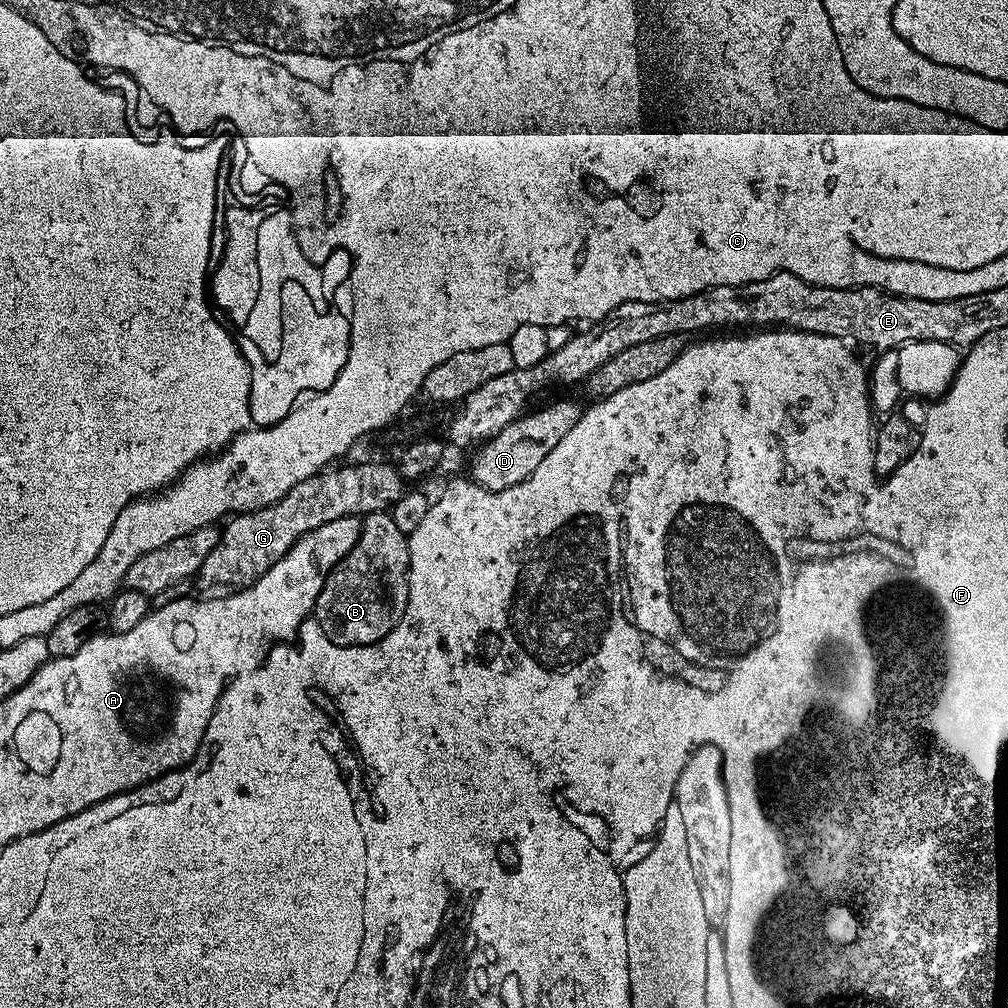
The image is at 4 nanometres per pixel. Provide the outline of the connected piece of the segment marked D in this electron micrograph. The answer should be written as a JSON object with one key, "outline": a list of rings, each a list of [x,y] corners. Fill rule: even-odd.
{"outline":[[[558,400],[537,412],[529,411],[510,422],[497,436],[484,441],[475,449],[476,457],[472,460],[470,479],[473,484],[482,486],[491,492],[508,490],[510,486],[518,486],[518,482],[526,482],[530,474],[562,442],[563,438],[574,430],[575,423],[581,418],[581,405],[572,400]]]}

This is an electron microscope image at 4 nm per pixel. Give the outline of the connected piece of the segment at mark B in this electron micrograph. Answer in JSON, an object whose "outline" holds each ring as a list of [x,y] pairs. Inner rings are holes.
{"outline":[[[375,512],[363,517],[360,525],[360,537],[346,558],[338,562],[338,566],[332,569],[322,586],[322,594],[318,594],[314,609],[314,619],[318,622],[321,633],[327,636],[333,644],[342,647],[355,644],[373,644],[394,626],[402,618],[402,614],[408,605],[408,567],[410,566],[410,554],[408,553],[408,536],[398,526],[394,526],[394,518],[388,512]]]}

